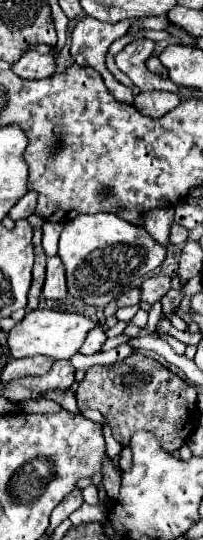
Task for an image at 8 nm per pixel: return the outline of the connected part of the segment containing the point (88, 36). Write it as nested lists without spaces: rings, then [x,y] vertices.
[[[83,17],[73,29],[71,35],[71,57],[77,65],[93,67],[101,73],[107,89],[115,95],[117,101],[133,103],[133,91],[119,83],[107,69],[105,57],[113,41],[121,39],[131,27],[131,21],[123,19],[121,23],[103,23],[93,17]]]

